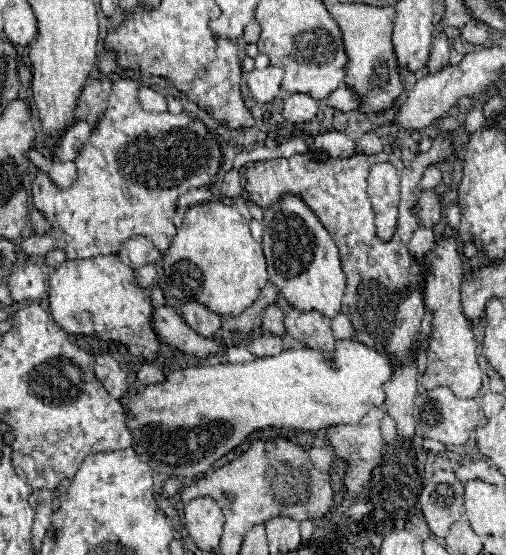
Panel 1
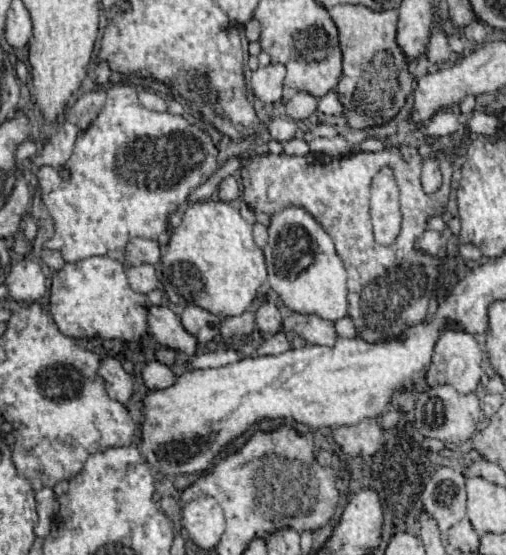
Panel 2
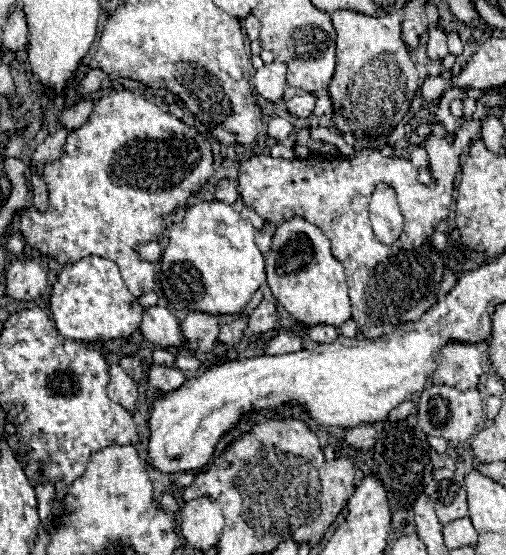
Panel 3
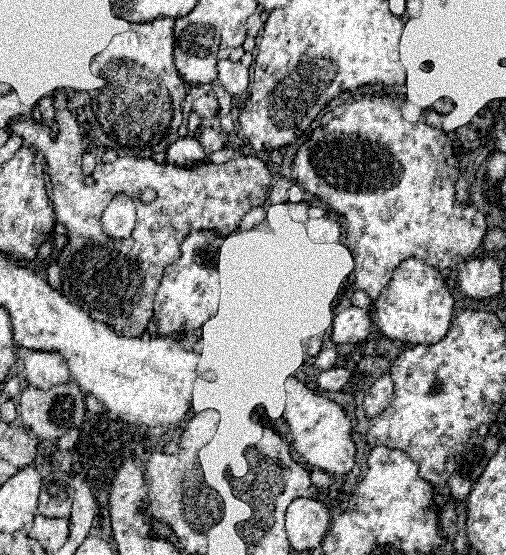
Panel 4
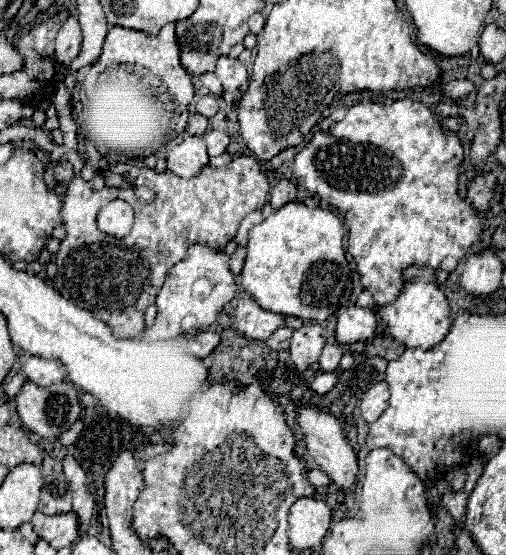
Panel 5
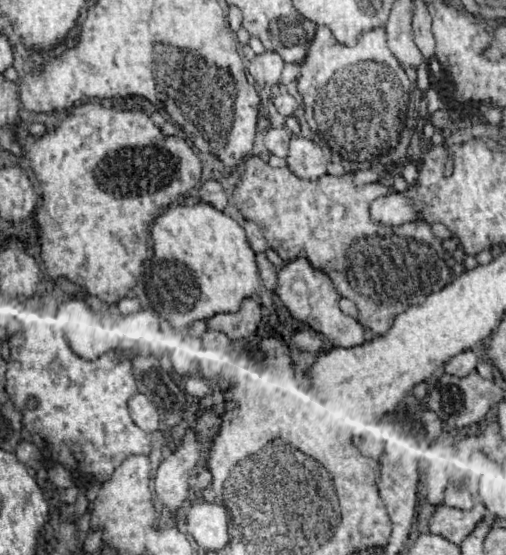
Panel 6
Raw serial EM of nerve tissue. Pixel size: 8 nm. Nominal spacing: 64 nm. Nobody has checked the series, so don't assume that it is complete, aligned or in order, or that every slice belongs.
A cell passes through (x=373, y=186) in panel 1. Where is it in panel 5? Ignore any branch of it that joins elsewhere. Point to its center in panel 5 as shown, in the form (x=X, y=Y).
(x=115, y=219)

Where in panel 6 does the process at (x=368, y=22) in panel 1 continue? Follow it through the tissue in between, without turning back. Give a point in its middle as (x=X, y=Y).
(x=356, y=99)

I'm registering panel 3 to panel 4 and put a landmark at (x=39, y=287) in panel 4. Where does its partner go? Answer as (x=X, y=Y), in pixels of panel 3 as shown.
(x=466, y=287)

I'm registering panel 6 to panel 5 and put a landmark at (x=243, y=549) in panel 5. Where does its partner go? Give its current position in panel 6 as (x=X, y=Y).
(x=275, y=550)

